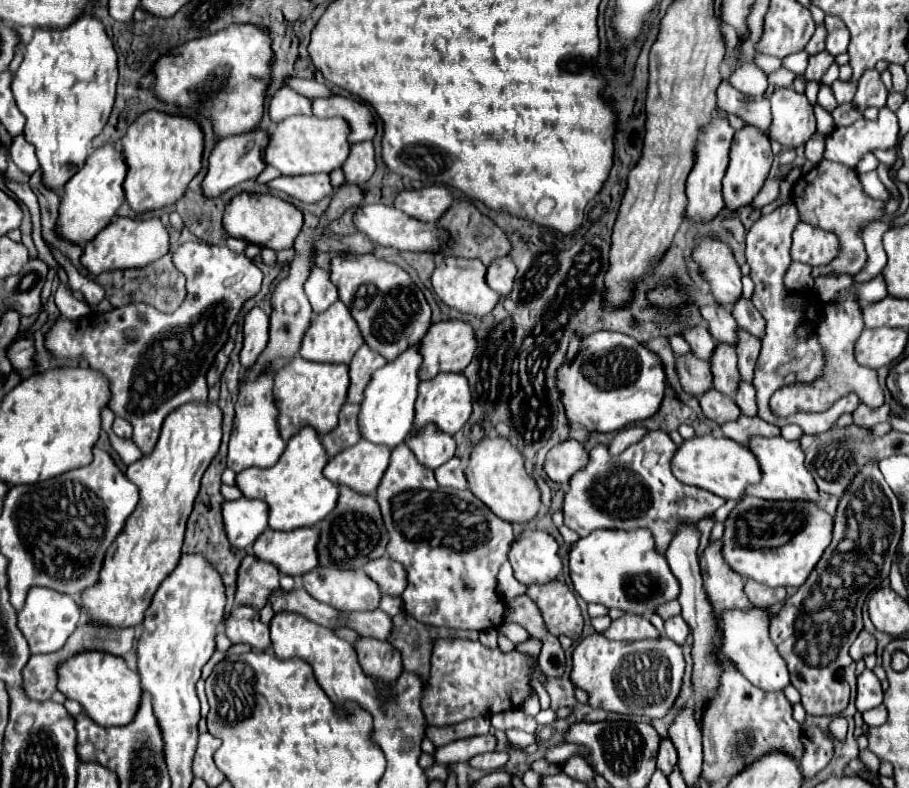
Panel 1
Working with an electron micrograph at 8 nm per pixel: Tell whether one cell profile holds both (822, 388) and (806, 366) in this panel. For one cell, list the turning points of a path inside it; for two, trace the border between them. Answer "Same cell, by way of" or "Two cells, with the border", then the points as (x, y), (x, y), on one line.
Two cells, with the border (818, 329), (820, 346), (824, 356), (826, 356), (826, 366), (822, 377), (810, 383), (793, 383), (780, 388), (776, 392)

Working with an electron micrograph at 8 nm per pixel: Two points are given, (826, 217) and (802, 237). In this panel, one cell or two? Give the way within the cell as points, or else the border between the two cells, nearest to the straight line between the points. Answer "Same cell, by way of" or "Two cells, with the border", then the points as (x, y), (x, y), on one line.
Two cells, with the border (800, 222), (824, 229), (825, 231), (832, 231), (840, 237), (840, 253), (838, 257), (828, 265), (812, 268)

